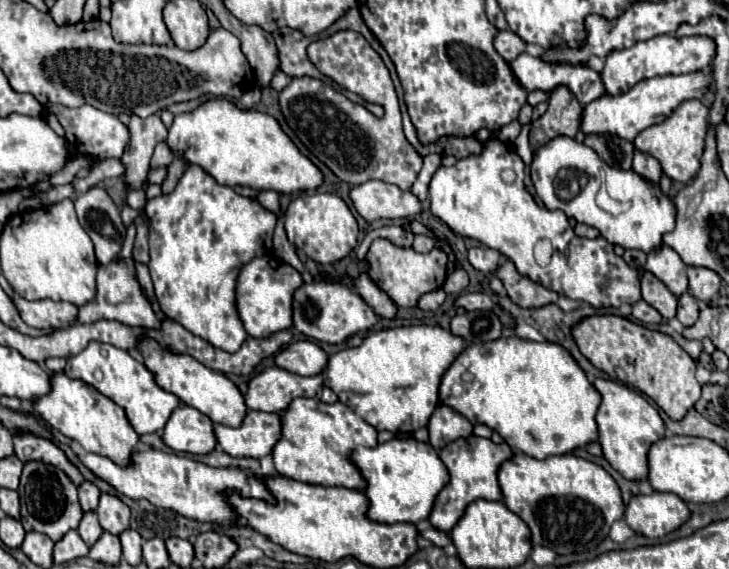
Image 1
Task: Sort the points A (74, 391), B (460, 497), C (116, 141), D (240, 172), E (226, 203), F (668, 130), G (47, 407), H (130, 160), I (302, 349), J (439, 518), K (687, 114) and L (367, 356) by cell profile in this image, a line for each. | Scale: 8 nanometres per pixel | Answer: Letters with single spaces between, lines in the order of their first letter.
A G
B J
C
D
E
F K
H
I
L

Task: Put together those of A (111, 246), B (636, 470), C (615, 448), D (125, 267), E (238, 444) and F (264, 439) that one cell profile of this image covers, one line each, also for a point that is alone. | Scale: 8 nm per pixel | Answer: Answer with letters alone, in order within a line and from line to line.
A
B C
D
E F

